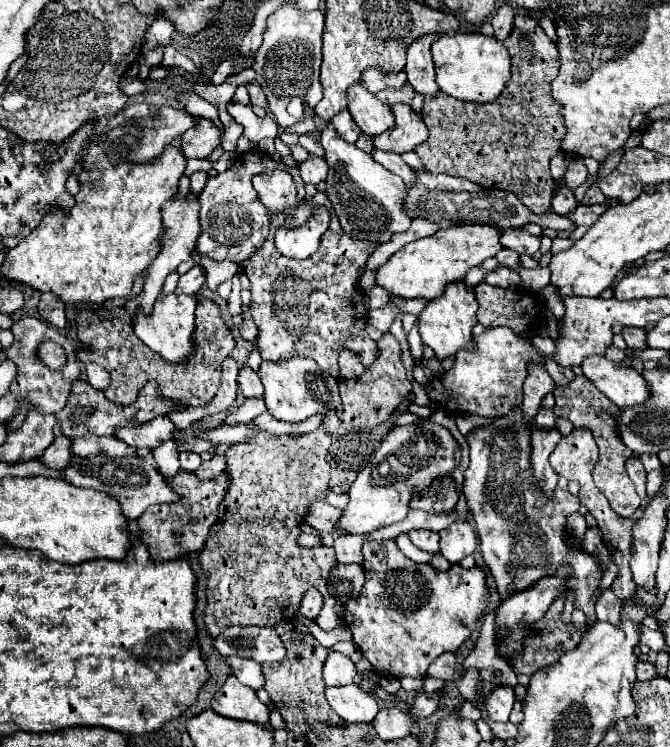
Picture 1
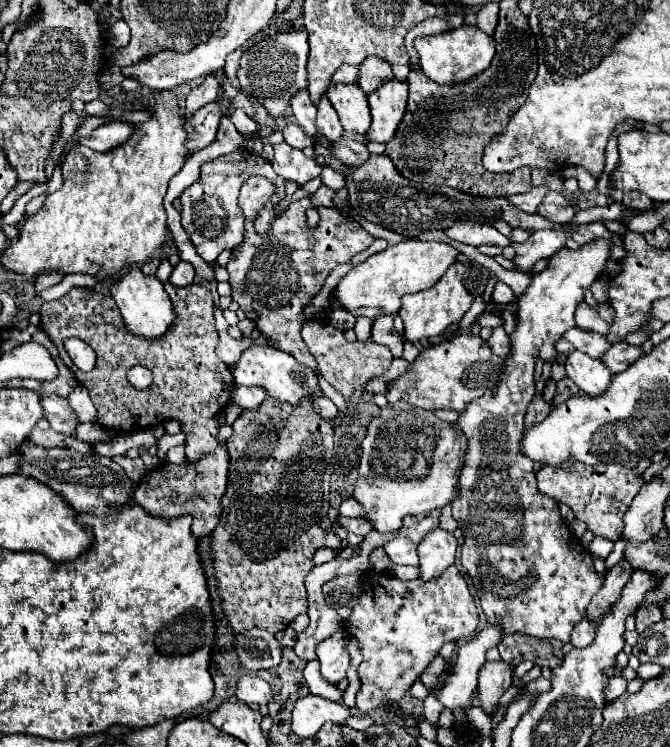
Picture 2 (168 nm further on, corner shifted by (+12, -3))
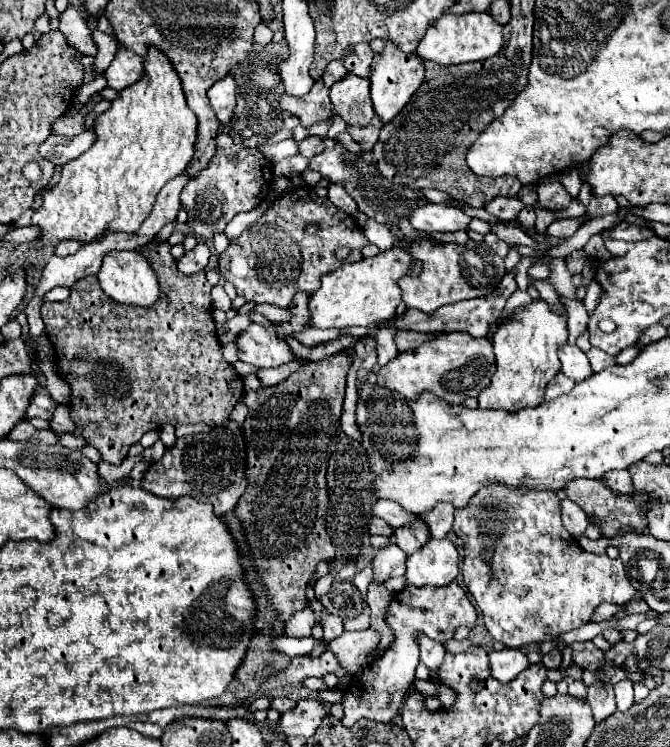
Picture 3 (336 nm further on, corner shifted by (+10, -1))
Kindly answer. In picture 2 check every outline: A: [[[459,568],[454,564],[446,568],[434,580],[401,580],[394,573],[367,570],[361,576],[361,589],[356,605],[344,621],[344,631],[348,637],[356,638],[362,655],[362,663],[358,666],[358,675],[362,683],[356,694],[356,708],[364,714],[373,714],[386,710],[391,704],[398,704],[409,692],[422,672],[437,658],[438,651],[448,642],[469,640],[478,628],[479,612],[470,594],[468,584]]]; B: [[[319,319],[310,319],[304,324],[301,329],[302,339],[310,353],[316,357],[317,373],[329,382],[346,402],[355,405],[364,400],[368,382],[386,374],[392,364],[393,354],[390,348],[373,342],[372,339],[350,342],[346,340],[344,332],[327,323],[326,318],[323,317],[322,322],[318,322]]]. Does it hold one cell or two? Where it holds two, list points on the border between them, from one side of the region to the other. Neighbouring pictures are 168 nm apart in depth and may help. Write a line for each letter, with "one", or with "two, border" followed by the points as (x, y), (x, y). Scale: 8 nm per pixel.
A: one
B: one

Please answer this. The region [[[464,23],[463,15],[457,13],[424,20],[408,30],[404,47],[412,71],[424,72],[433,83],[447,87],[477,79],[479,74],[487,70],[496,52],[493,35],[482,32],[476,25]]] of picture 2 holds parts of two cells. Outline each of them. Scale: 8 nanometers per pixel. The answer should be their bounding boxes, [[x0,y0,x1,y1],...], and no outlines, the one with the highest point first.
[[404,13,464,71],[414,24,496,87]]

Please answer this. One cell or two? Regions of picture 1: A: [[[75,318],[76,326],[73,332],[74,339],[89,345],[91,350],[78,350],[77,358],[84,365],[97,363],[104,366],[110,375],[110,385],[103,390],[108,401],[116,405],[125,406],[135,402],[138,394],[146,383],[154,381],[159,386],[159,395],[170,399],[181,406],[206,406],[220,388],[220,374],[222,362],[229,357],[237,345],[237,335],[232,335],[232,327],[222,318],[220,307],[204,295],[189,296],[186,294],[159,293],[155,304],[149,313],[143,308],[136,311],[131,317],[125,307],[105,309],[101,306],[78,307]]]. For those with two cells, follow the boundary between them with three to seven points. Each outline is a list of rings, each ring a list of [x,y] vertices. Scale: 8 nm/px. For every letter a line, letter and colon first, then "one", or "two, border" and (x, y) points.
A: two, border (195, 296), (194, 347), (184, 363), (168, 361), (150, 349), (133, 332), (132, 317)

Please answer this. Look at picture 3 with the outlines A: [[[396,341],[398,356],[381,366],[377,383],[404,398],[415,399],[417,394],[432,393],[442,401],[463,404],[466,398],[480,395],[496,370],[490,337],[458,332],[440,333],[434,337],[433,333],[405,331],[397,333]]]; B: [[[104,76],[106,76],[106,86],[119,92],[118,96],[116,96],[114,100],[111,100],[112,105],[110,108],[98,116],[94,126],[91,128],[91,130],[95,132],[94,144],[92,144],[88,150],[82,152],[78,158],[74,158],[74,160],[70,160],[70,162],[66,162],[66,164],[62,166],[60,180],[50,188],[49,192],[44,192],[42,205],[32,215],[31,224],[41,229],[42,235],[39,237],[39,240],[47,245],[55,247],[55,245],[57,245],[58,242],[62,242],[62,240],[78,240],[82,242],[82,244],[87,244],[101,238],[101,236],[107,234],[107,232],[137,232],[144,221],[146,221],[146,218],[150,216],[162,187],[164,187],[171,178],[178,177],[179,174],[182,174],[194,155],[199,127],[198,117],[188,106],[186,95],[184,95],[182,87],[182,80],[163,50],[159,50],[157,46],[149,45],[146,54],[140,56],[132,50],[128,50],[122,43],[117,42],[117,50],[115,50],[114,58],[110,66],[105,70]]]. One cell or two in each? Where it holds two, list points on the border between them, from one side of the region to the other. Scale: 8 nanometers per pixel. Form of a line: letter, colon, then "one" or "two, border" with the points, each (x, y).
A: two, border (435, 337), (417, 345), (399, 353)
B: two, border (143, 56), (142, 75), (119, 91)

